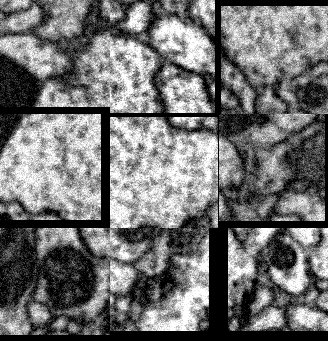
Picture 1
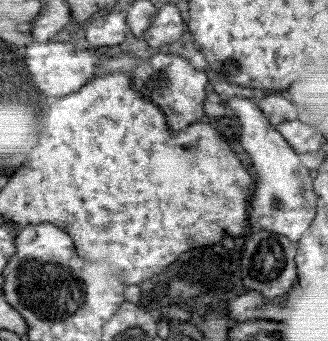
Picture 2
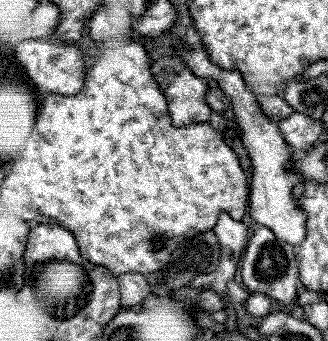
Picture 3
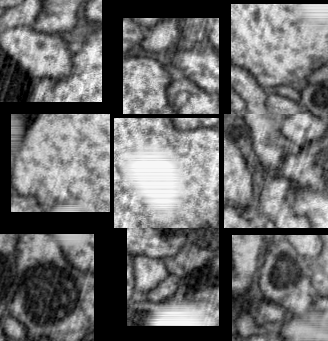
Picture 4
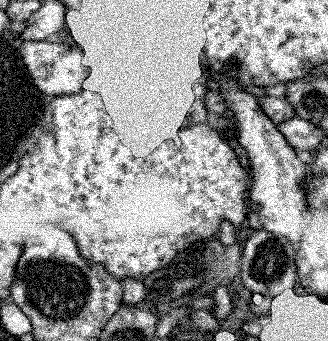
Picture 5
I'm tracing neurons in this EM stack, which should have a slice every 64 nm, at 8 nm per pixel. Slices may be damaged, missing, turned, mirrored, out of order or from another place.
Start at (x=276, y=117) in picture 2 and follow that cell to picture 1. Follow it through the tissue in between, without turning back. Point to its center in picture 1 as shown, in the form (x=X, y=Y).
(x=270, y=109)

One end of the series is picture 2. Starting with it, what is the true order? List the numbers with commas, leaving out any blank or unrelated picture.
2, 5, 3, 4, 1

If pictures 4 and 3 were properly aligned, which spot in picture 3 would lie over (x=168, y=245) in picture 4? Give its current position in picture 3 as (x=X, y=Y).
(x=151, y=260)

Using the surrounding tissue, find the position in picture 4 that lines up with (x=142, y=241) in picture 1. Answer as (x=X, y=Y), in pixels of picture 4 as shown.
(x=169, y=237)

